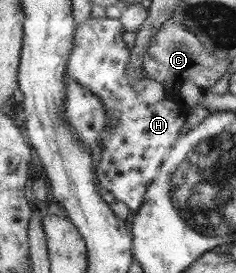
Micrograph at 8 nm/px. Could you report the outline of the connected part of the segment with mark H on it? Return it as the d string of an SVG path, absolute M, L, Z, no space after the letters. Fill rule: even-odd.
M90 17L86 22L80 23L75 30L75 47L67 67L68 78L76 79L85 87L91 88L107 106L109 116L118 118L117 125L107 127L103 142L102 157L96 168L98 183L100 188L105 188L115 195L117 201L124 202L135 214L143 208L147 196L148 187L152 181L159 175L164 160L173 152L175 144L179 142L182 136L182 126L186 124L186 108L179 99L174 103L168 100L168 91L150 76L143 74L143 78L138 82L131 80L131 74L128 74L128 67L131 66L132 52L128 50L126 42L122 40L125 28L123 22L119 19L105 17L98 19Z

